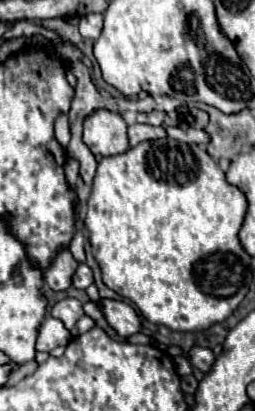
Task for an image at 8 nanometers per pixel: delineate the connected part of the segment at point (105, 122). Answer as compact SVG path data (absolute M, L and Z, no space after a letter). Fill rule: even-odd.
M98 109L84 119L84 143L96 155L118 155L124 153L128 145L126 123L122 115L110 109Z

